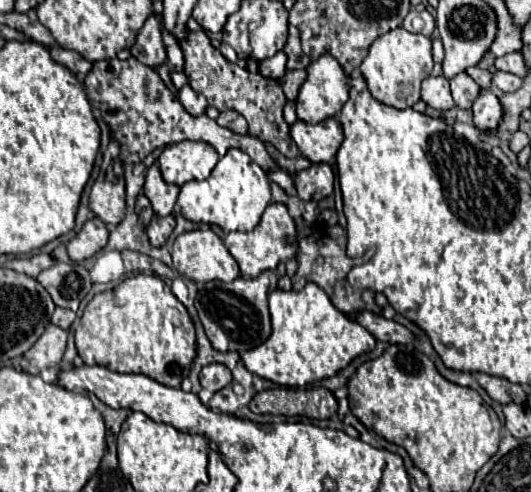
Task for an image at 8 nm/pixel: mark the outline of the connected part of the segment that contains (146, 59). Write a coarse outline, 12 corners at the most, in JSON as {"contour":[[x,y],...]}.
{"contour":[[156,16],[142,26],[132,56],[146,66],[166,60]]}

